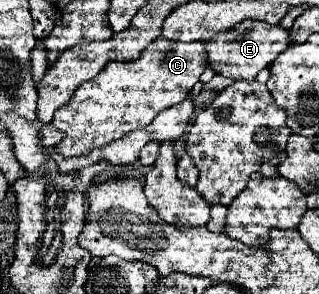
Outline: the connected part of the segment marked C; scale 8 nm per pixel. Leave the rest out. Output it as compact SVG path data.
M164 37L150 41L136 61L108 63L98 77L86 81L86 85L80 85L80 89L74 91L68 105L54 113L52 125L64 133L56 151L64 157L88 155L92 149L106 147L130 131L150 125L160 111L184 101L190 95L190 89L206 67L208 61L202 41L182 43Z

